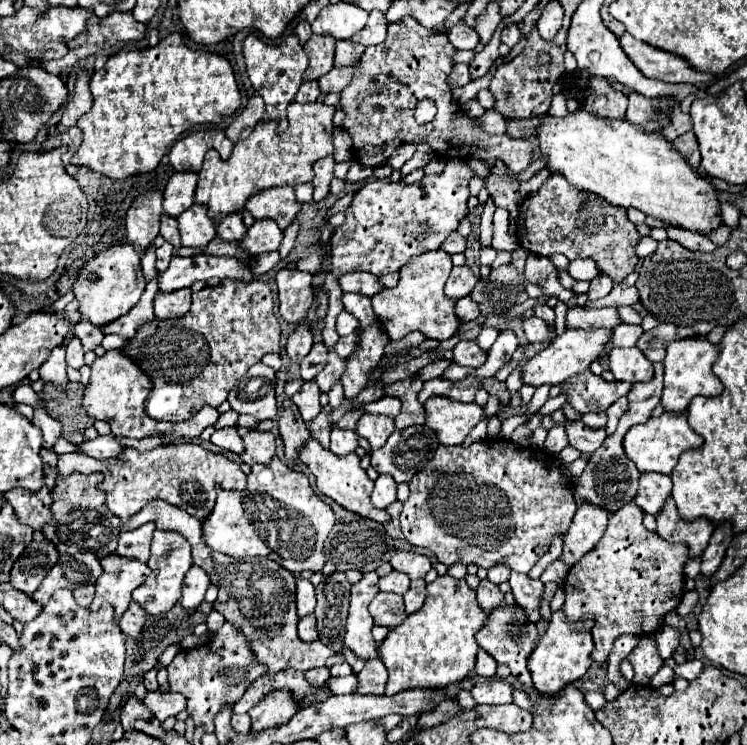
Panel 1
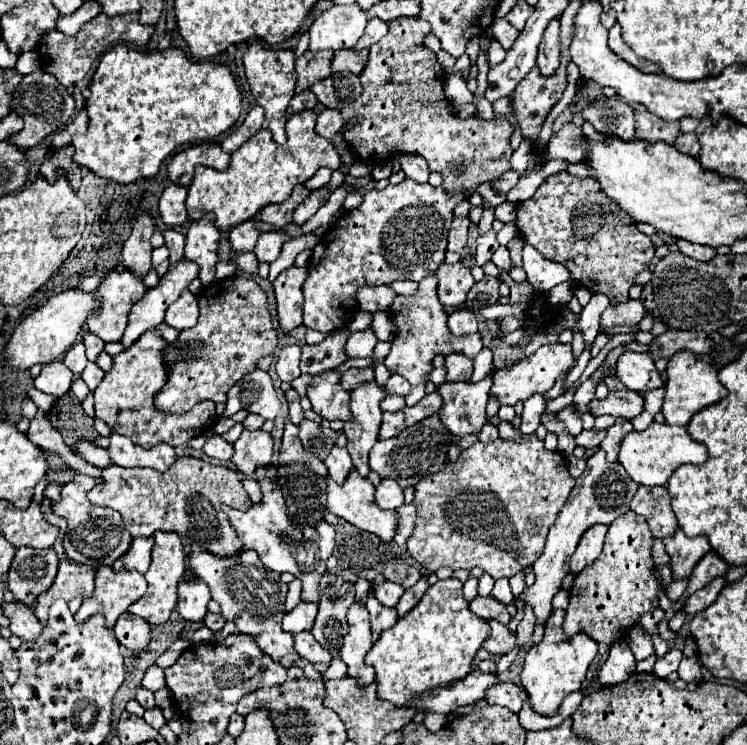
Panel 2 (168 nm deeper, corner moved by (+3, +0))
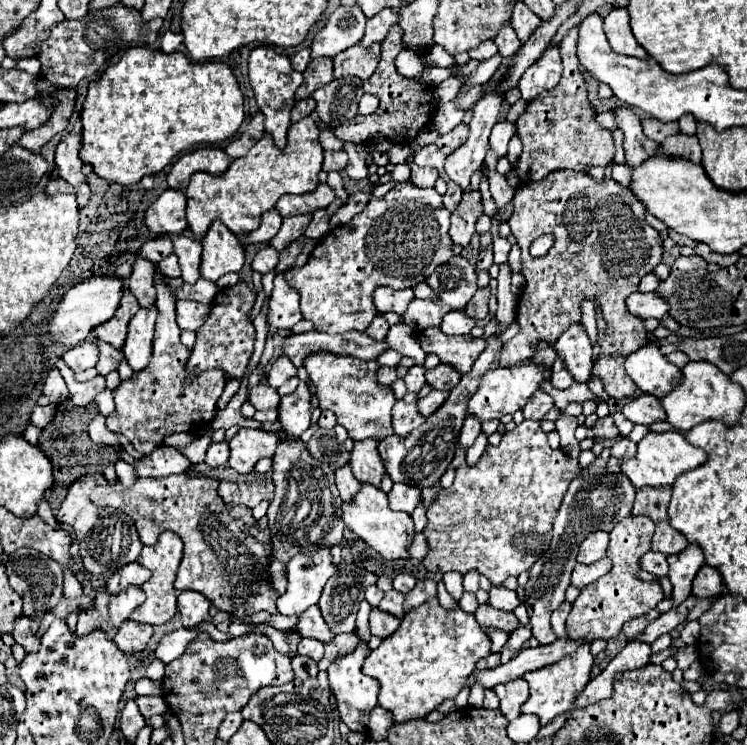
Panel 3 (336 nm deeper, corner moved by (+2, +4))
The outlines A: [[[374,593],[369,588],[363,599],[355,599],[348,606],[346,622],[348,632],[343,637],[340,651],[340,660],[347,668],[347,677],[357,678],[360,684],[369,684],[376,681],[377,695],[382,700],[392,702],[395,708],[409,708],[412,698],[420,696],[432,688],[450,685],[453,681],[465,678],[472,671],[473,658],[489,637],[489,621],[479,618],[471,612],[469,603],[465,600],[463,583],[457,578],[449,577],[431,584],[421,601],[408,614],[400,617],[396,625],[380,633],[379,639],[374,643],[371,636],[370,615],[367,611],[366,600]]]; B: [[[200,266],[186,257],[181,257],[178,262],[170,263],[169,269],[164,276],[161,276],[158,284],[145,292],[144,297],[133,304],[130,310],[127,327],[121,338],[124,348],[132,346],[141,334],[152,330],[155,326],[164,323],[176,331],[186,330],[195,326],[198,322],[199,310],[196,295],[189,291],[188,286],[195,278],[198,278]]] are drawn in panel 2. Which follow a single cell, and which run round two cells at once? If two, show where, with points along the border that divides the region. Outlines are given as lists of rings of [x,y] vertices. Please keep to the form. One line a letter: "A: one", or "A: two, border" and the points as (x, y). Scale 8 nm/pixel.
A: two, border (373, 642), (366, 652), (364, 660), (374, 669), (376, 680)
B: two, border (187, 289), (166, 308), (164, 322)

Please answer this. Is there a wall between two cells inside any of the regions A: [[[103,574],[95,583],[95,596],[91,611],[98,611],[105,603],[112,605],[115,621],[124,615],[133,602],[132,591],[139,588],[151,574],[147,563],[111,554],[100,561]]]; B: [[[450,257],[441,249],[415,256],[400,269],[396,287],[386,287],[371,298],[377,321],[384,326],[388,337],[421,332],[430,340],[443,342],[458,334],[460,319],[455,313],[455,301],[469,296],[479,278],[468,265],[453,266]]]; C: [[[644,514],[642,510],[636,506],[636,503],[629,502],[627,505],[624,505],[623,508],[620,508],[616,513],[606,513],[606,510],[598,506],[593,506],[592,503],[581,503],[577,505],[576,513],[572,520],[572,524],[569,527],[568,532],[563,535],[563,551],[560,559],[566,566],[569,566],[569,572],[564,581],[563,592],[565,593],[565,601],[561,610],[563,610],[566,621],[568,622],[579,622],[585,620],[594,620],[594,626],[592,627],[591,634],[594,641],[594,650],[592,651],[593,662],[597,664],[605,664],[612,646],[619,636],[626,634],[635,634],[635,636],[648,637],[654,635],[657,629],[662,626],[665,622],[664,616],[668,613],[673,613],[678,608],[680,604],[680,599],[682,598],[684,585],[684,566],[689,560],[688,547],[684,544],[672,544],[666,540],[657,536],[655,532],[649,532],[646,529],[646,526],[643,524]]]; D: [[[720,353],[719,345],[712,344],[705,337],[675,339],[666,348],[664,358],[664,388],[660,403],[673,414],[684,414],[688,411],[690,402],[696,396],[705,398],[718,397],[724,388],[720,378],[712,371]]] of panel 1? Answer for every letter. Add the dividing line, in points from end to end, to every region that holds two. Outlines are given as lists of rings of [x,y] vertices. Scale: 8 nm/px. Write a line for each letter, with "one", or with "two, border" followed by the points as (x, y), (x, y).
A: one
B: two, border (453, 266), (444, 284), (443, 292), (455, 300)
C: two, border (610, 514), (604, 532), (594, 547), (570, 567)
D: one

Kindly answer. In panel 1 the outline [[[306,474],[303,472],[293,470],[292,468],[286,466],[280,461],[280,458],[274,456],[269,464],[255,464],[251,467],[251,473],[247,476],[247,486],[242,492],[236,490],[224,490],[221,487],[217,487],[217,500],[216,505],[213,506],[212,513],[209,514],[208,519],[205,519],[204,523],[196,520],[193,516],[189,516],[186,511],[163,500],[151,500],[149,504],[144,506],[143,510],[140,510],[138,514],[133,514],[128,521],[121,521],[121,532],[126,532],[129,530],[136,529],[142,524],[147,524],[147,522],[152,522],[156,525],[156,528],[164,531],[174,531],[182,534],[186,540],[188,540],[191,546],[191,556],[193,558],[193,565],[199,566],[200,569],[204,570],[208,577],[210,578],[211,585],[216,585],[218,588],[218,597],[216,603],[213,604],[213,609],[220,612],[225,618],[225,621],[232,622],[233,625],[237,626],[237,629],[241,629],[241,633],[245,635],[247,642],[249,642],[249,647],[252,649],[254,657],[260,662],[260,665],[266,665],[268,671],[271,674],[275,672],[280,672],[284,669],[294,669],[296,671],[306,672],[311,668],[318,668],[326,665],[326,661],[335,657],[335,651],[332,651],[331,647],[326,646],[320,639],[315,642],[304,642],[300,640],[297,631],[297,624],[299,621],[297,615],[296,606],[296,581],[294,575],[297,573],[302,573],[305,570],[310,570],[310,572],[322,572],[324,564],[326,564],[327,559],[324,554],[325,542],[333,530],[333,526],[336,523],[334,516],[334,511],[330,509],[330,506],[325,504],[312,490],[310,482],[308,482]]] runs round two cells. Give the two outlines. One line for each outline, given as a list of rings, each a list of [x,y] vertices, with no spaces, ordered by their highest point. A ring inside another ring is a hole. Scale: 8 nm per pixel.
[[[274,456],[269,464],[255,464],[251,467],[251,473],[247,476],[247,486],[242,492],[236,490],[224,490],[221,487],[217,487],[217,500],[216,505],[213,506],[212,513],[209,514],[208,519],[202,523],[203,538],[205,538],[206,544],[218,552],[223,552],[224,554],[231,555],[236,558],[236,560],[246,560],[255,557],[266,557],[269,560],[273,560],[289,570],[290,573],[297,574],[302,573],[305,570],[310,570],[310,572],[322,572],[324,564],[326,564],[327,559],[324,554],[325,542],[333,530],[333,526],[336,523],[334,516],[334,511],[330,509],[330,506],[325,504],[312,490],[310,482],[308,482],[306,474],[303,472],[293,470],[292,468],[286,466],[280,461],[280,458]]]
[[[160,499],[151,500],[138,514],[133,514],[128,521],[121,521],[121,532],[136,529],[147,522],[152,522],[159,530],[178,532],[188,540],[193,565],[204,570],[211,585],[218,588],[218,597],[212,608],[220,612],[225,621],[241,629],[254,657],[260,665],[266,665],[271,674],[284,669],[306,672],[326,665],[327,660],[335,657],[335,651],[320,642],[320,639],[304,642],[298,636],[295,574],[266,557],[236,560],[231,555],[212,550],[203,538],[200,521]]]

